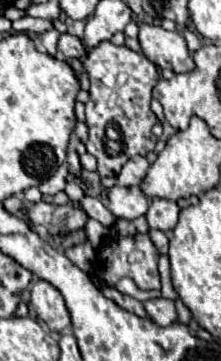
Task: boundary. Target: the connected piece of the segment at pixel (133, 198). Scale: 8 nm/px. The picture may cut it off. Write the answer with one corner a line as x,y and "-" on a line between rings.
113,186
107,196
107,208
115,218
135,220
139,216
145,216
149,200
141,194
139,186

